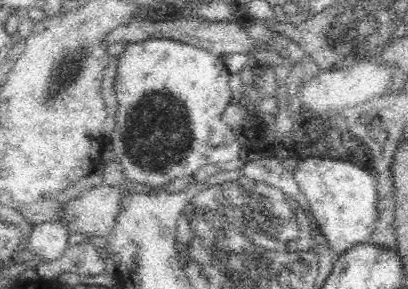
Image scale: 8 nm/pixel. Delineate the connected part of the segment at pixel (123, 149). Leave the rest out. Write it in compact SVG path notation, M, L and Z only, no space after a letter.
M151 39L143 42L131 42L127 44L127 47L121 55L119 55L117 65L117 75L115 76L114 91L116 92L116 99L119 102L117 107L117 113L113 117L113 153L115 153L116 159L119 159L120 164L123 167L124 177L127 180L133 180L136 183L140 183L146 186L146 189L159 189L163 187L171 188L171 181L177 179L177 177L185 177L185 175L201 174L201 169L204 165L213 163L217 166L225 163L225 161L231 162L233 159L239 158L240 149L242 143L240 140L240 131L237 130L233 133L231 126L225 125L221 121L221 115L223 111L229 107L231 103L231 89L229 88L229 78L231 72L227 69L225 62L221 56L213 55L207 50L197 48L185 43L180 43L176 40L169 39Z

